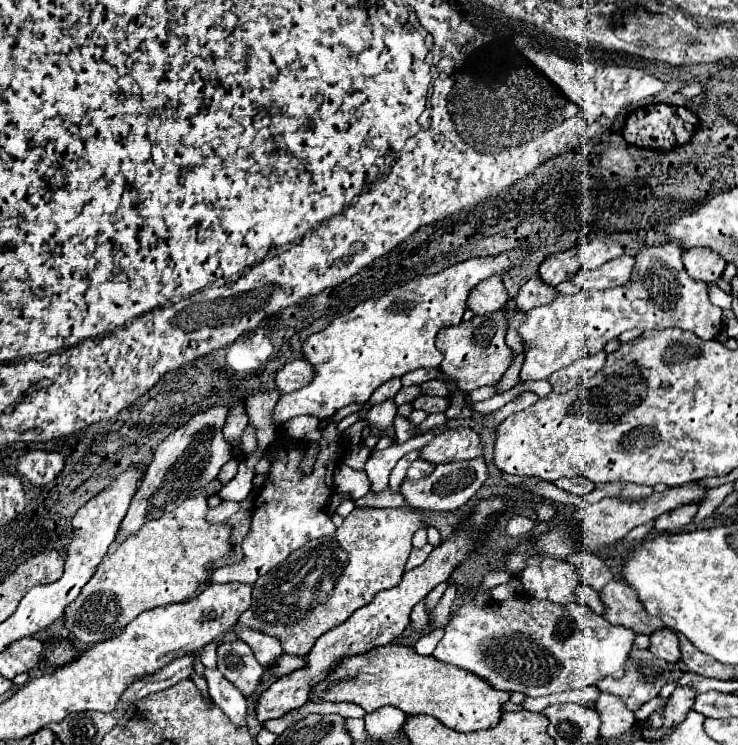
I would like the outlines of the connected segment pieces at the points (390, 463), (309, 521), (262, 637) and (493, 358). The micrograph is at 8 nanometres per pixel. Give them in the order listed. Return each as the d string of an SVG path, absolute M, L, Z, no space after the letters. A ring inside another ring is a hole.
M439 427L439 429L431 429L427 431L425 435L415 435L411 437L409 441L401 443L401 445L391 445L389 449L385 451L373 451L371 457L367 459L367 465L365 465L365 473L371 481L371 493L381 493L383 489L387 489L389 485L389 475L395 467L395 463L409 451L415 451L415 449L421 449L425 447L429 441L433 441L437 435L449 431L449 427Z
M329 423L325 429L323 429L323 439L319 441L319 447L321 447L321 453L317 457L317 463L313 467L313 473L309 475L301 475L299 473L299 461L303 459L304 449L290 448L287 451L267 451L265 457L273 457L273 465L269 469L269 479L267 483L263 485L263 489L259 491L257 499L255 499L255 513L251 517L251 533L245 537L243 541L243 559L239 563L231 563L231 565L225 565L221 569L217 569L213 573L213 583L231 583L231 581L237 581L237 583L247 583L247 585L253 585L263 573L267 573L269 569L273 569L275 565L279 565L281 561L285 561L285 557L289 557L291 553L295 553L295 549L301 549L307 541L311 539L319 539L319 537L329 537L331 533L335 533L335 525L327 513L327 501L331 497L331 489L333 489L333 469L337 467L337 459L341 457L341 437L335 437L335 427L337 423Z
M235 625L235 631L239 633L241 641L245 641L245 643L253 649L257 661L259 661L265 669L269 669L269 667L273 665L273 661L283 655L283 649L281 649L277 637L269 637L269 635L265 635L265 633L253 631L253 629L241 629L239 625Z
M505 311L491 313L485 317L475 315L471 321L463 321L453 327L445 327L437 335L437 349L443 351L445 359L441 363L441 371L445 377L453 381L453 385L459 391L471 393L483 385L495 385L503 373L509 369L513 361L513 351L505 343L505 333L507 333L507 317Z

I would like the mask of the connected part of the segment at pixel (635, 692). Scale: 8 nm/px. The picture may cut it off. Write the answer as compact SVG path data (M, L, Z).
M633 647L625 675L621 679L607 677L599 681L599 689L625 701L627 709L637 711L643 703L659 695L659 689L669 681L669 663L655 657L651 651Z

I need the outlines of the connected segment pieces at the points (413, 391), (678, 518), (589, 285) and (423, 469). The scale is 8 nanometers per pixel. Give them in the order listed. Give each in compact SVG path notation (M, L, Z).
M401 387L401 391L395 395L395 403L397 405L413 403L419 395L421 395L421 389L419 387Z
M683 505L679 509L673 509L669 513L663 513L661 517L655 519L655 527L653 527L653 535L657 533L665 533L665 531L677 531L677 529L683 529L685 525L691 523L693 515L697 513L697 507L699 505Z
M621 255L617 259L611 259L603 263L599 269L593 271L579 271L573 281L581 285L583 289L609 289L609 287L619 287L625 285L633 273L635 257L631 255Z
M417 459L417 461L413 461L413 463L411 463L411 467L409 467L409 471L407 471L407 479L417 481L417 479L421 479L421 477L431 475L431 473L433 473L433 469L435 469L435 465L431 465L431 461Z

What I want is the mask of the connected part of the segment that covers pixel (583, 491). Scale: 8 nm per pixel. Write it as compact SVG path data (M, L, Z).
M573 477L573 479L559 479L559 481L555 481L555 485L559 487L559 489L563 489L563 491L567 491L567 493L573 493L573 495L577 495L577 497L585 497L585 495L589 495L591 491L593 491L593 481L587 481L585 477Z

